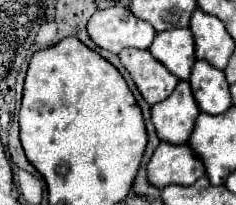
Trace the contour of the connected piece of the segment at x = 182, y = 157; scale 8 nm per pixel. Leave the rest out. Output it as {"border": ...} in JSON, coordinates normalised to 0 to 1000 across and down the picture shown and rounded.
{"border":[[[682,693],[623,800],[623,868],[665,917],[716,898],[801,907],[869,849],[860,790],[835,780],[801,702],[708,702]]]}

